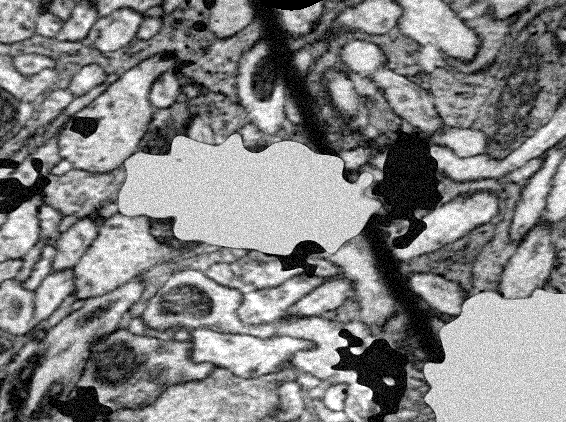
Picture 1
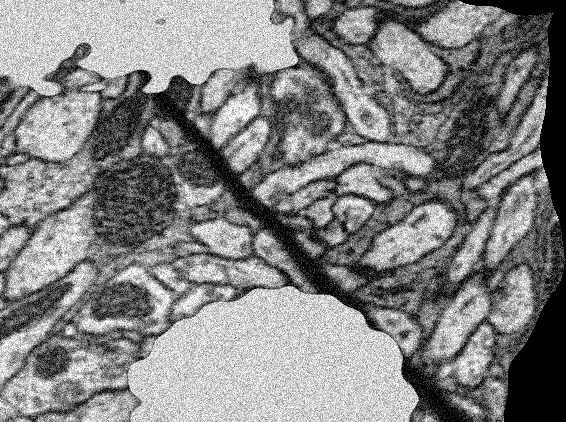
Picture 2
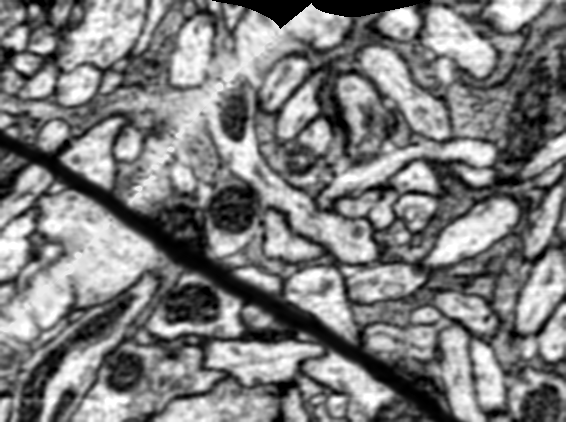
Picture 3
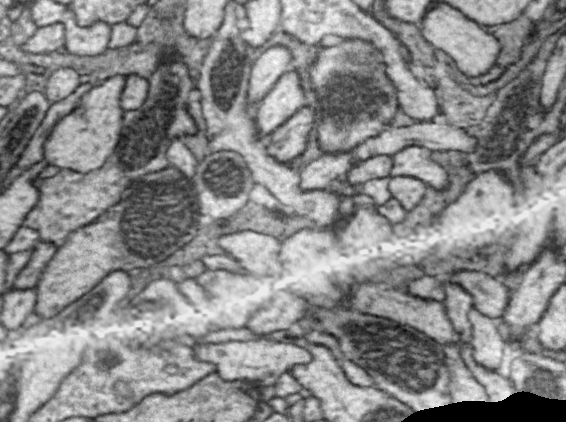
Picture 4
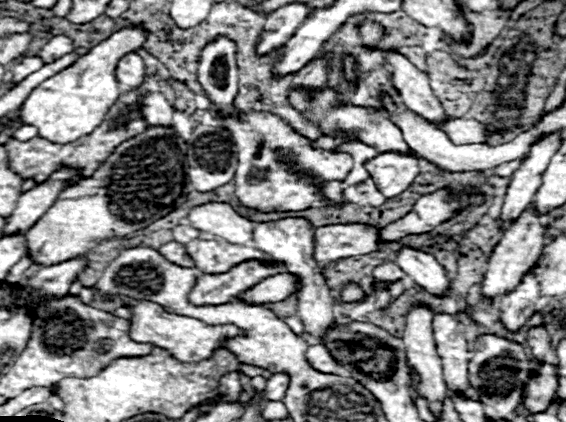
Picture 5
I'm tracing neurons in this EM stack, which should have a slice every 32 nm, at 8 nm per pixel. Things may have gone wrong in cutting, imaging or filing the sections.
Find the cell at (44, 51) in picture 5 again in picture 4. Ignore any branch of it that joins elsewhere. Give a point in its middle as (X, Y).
(64, 82)

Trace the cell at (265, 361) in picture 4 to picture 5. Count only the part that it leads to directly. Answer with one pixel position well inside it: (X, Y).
(189, 341)

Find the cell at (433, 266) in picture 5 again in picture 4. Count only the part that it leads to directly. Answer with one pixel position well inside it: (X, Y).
(491, 298)

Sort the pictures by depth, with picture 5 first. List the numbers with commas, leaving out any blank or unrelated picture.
5, 1, 3, 2, 4

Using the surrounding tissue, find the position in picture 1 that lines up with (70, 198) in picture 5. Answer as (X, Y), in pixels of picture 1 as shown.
(114, 225)

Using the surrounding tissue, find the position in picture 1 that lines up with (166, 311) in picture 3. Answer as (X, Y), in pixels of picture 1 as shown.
(159, 308)

